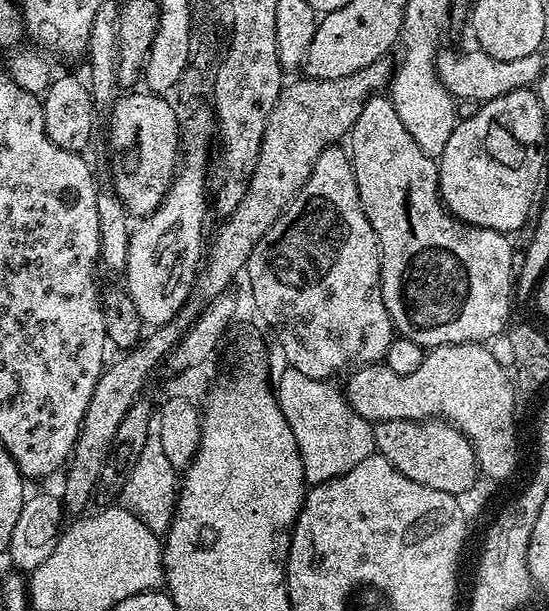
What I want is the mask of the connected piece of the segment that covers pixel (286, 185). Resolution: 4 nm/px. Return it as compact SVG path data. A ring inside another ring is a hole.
M389 56L376 59L376 63L368 63L368 67L360 67L360 71L352 71L352 75L344 75L344 79L316 79L315 77L303 76L302 81L294 81L283 84L280 95L276 99L276 103L272 107L272 111L268 115L268 121L264 127L264 135L260 143L260 153L256 159L256 165L252 171L252 177L248 183L248 189L244 191L244 197L240 199L240 203L236 203L236 211L232 211L225 218L226 221L219 227L214 235L214 239L205 246L204 249L204 267L199 268L194 275L194 283L190 286L190 295L186 301L178 308L178 313L173 319L166 322L165 325L157 326L153 331L147 332L142 340L132 349L127 349L116 360L114 367L105 366L102 370L100 379L97 380L96 387L93 388L92 399L89 400L88 410L85 411L85 417L82 420L81 431L78 433L77 442L74 444L74 450L67 462L64 474L64 487L60 489L63 510L71 516L79 516L83 514L89 501L92 501L93 495L97 490L100 471L103 470L104 460L106 460L108 451L111 449L111 441L115 438L116 430L120 427L121 419L127 414L128 407L132 407L134 401L139 400L142 388L146 385L146 380L150 377L150 372L154 368L159 368L160 362L167 357L178 340L189 331L190 326L194 324L209 302L231 287L230 283L234 276L241 274L245 270L248 259L252 255L252 251L256 247L256 243L260 243L260 239L264 239L264 231L268 231L268 227L272 227L272 223L276 223L276 219L281 215L282 210L286 208L286 204L295 197L300 191L300 187L304 187L304 183L308 179L308 175L312 175L312 167L316 163L316 159L320 159L320 155L325 149L331 148L335 143L349 134L351 127L356 123L356 119L360 119L360 111L364 111L364 103L368 98L381 94L383 90L389 86L396 68L395 62Z

